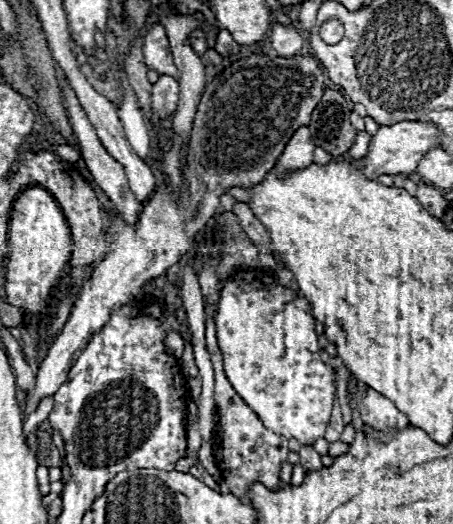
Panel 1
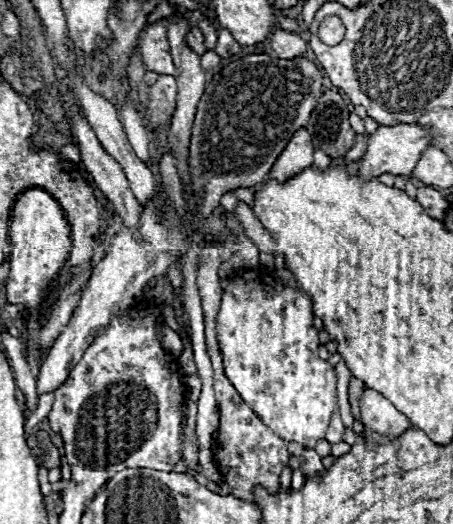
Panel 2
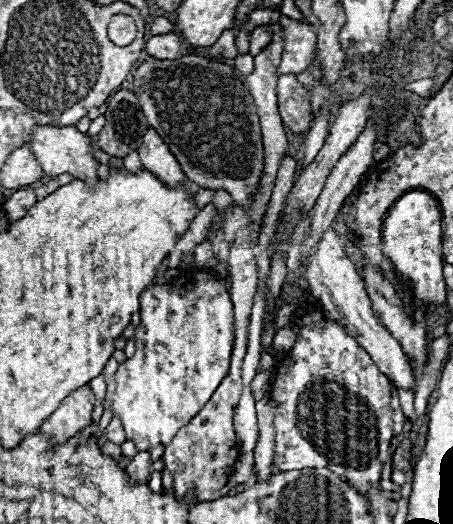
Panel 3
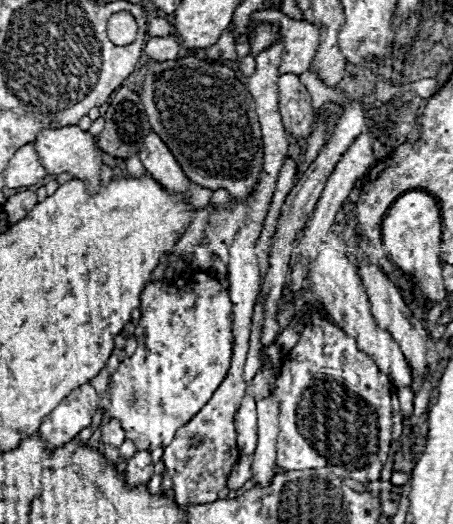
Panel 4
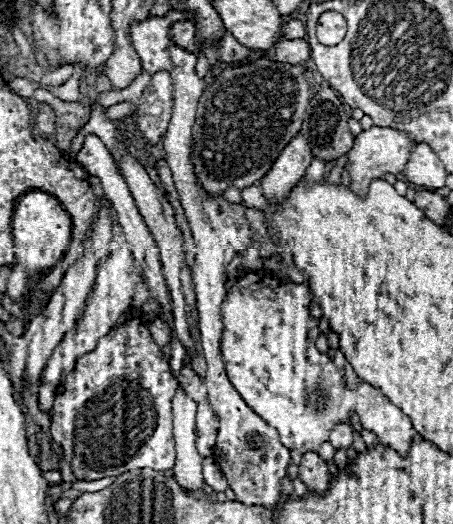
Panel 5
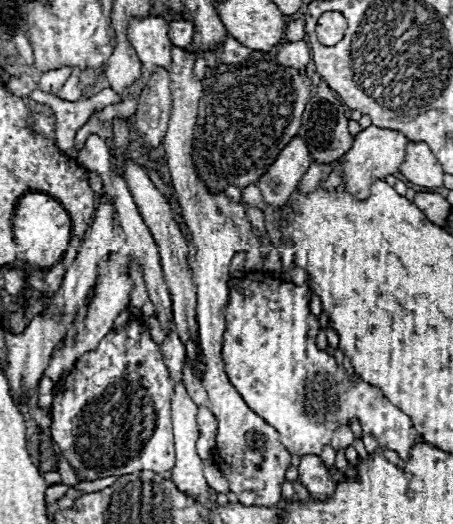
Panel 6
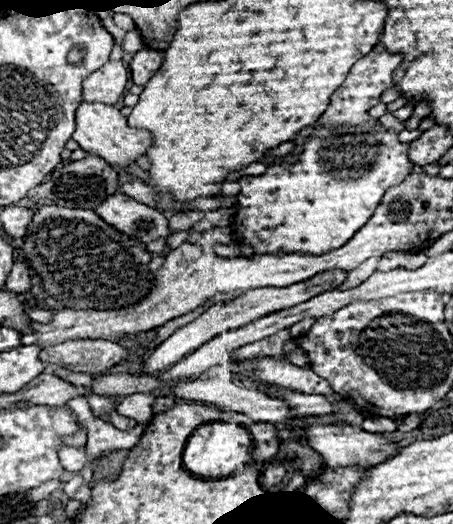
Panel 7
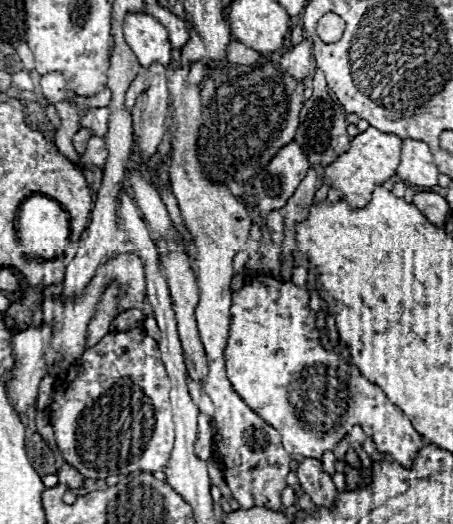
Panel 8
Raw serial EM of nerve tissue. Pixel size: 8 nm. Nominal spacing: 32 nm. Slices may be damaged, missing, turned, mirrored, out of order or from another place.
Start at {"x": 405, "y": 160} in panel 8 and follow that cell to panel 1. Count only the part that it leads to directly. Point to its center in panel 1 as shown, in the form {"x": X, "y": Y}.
{"x": 437, "y": 168}

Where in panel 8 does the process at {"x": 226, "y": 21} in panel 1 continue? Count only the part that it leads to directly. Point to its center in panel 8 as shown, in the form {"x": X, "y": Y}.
{"x": 256, "y": 19}

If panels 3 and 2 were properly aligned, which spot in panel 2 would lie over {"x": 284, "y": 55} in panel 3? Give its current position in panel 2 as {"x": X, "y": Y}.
{"x": 168, "y": 55}

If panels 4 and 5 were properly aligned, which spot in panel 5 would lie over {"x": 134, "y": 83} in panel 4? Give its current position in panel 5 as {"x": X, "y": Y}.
{"x": 318, "y": 83}

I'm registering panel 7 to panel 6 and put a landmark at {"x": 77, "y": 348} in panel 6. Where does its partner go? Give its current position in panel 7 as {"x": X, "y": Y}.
{"x": 331, "y": 399}

